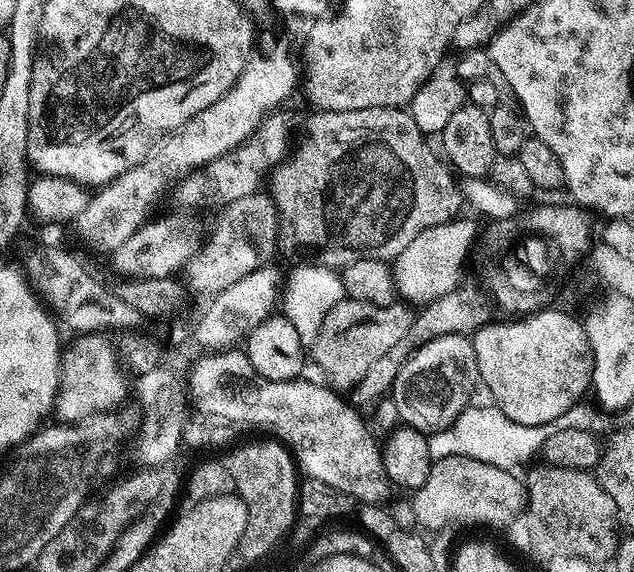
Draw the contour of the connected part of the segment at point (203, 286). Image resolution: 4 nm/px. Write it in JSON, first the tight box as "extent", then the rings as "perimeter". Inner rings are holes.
{"extent":[184,192,279,296],"perimeter":[[[259,192],[252,196],[244,196],[230,203],[221,211],[222,220],[214,232],[209,233],[203,250],[186,265],[184,278],[191,286],[205,296],[213,296],[224,292],[224,288],[232,288],[236,280],[244,280],[248,272],[256,272],[256,268],[267,265],[279,249],[278,241],[278,208],[269,193]]]}

